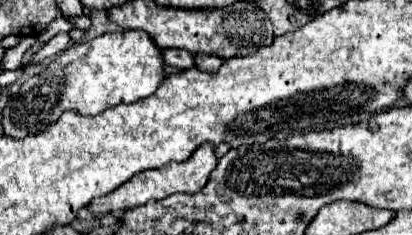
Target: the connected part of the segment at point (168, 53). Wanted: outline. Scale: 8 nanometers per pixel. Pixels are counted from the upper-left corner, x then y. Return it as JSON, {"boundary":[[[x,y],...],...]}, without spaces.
{"boundary":[[[164,50],[164,52],[162,52],[162,58],[166,60],[168,66],[176,66],[176,68],[180,68],[180,70],[194,66],[192,54],[190,54],[190,52],[184,52],[184,50]]]}

